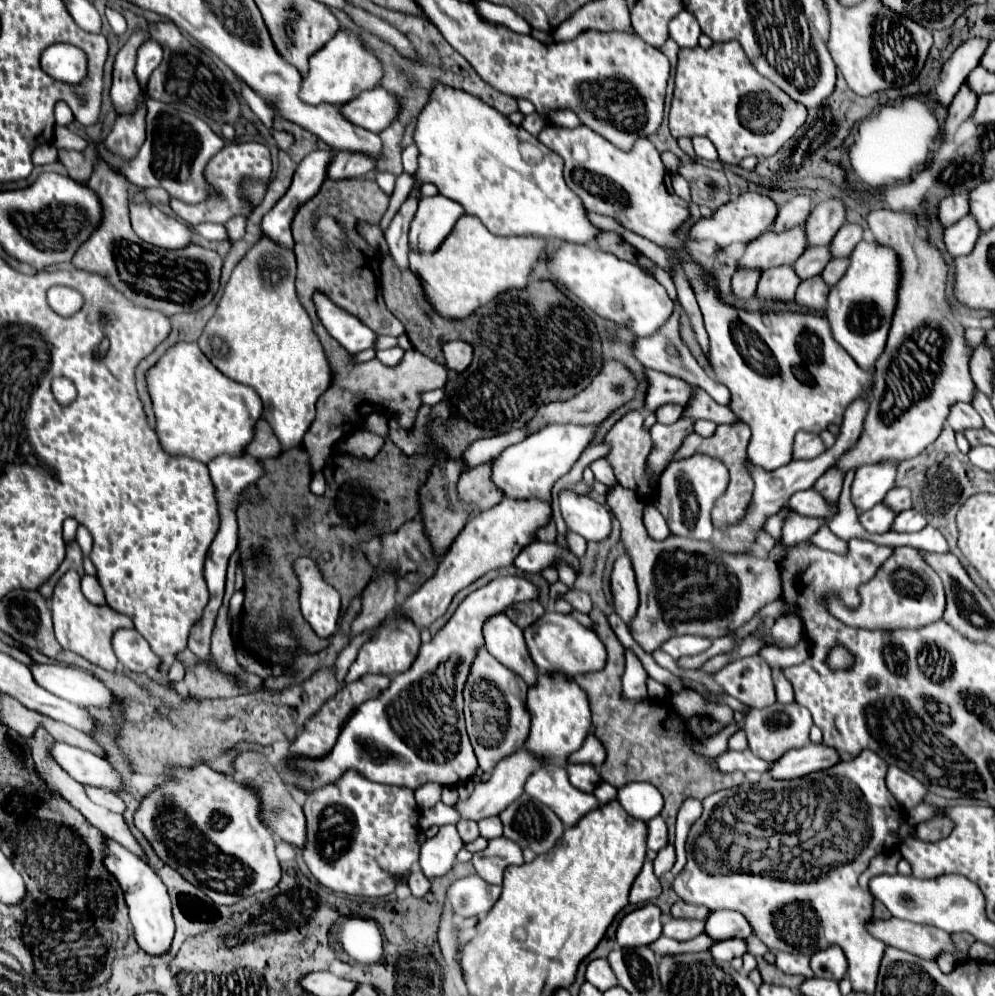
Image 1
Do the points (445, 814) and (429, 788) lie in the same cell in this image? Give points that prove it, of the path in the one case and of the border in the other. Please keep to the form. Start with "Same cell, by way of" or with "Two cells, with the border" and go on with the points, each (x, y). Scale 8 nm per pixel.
Two cells, with the border (420, 811), (433, 808), (439, 801), (442, 800)

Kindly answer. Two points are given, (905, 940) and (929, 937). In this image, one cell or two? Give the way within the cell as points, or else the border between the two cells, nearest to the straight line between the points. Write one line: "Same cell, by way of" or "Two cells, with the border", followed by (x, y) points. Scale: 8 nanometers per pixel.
Same cell, by way of (916, 942)

